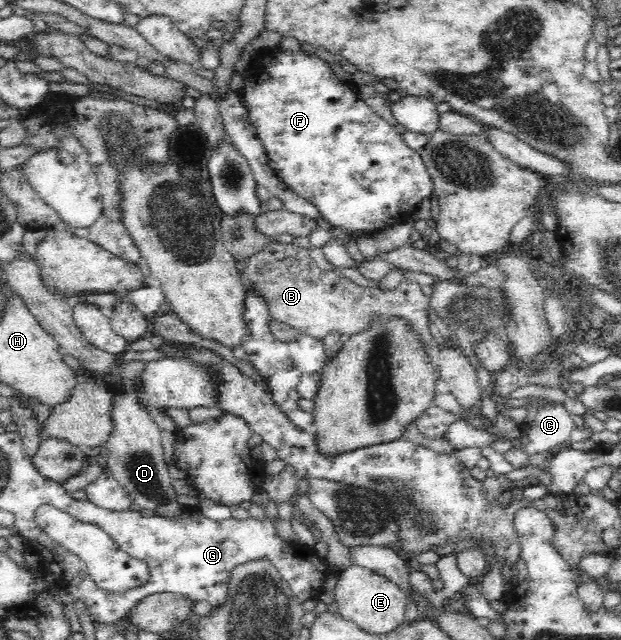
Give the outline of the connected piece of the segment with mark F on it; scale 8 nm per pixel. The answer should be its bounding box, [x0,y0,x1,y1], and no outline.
[242,48,434,267]

